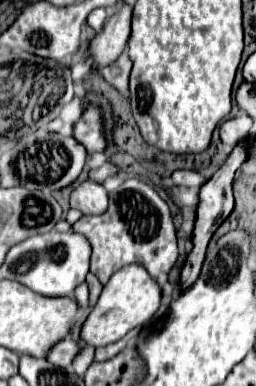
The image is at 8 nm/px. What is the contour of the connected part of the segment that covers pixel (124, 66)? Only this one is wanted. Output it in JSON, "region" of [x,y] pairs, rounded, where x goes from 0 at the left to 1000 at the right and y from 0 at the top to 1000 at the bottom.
{"region":[[[480,137],[449,163],[418,168],[395,189],[402,205],[441,220],[480,251],[496,246],[496,210],[504,210],[504,184],[512,184],[512,153],[496,137]]]}

